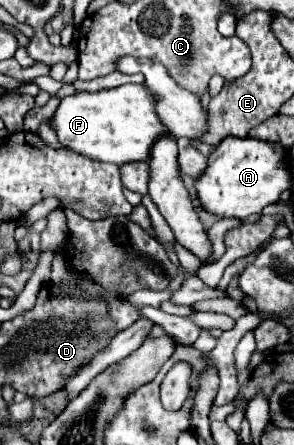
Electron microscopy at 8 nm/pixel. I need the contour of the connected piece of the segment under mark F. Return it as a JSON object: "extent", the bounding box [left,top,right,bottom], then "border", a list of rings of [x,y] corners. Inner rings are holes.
{"extent":[52,84,170,164],"border":[[[126,84],[114,90],[100,90],[94,94],[78,92],[62,98],[52,126],[64,148],[90,156],[98,162],[126,164],[134,160],[148,160],[152,146],[158,138],[168,136],[170,130],[156,112],[156,98],[144,84]]]}

